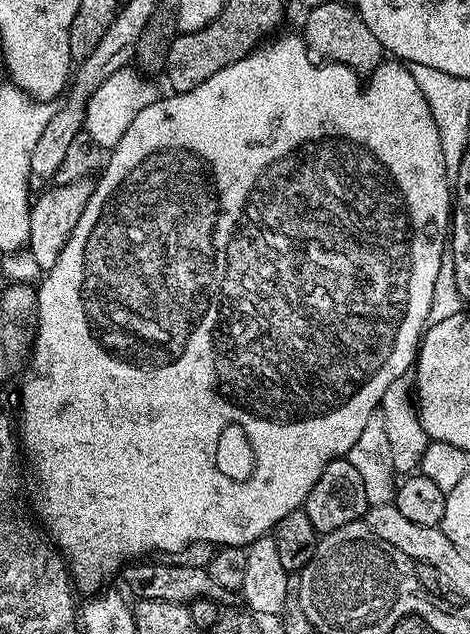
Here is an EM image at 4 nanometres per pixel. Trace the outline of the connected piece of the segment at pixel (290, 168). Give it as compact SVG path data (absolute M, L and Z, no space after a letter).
M302 34L282 35L270 40L271 47L260 46L241 61L213 73L213 77L197 85L197 89L168 94L168 99L160 97L153 105L145 105L145 109L141 109L141 113L133 117L133 125L125 129L125 137L121 137L119 144L106 156L105 166L95 184L95 191L89 197L89 205L85 205L85 213L81 213L77 229L73 229L65 249L61 249L57 265L50 267L42 276L43 284L38 284L37 322L33 346L29 352L31 368L28 369L27 376L23 379L23 388L19 391L17 439L22 450L23 447L27 450L31 467L35 470L35 479L39 482L38 522L47 526L46 534L50 542L65 556L74 586L91 591L87 593L98 592L104 586L102 583L114 571L115 574L122 572L126 564L140 557L150 556L147 555L150 551L180 551L185 549L185 545L197 541L213 543L219 547L246 547L262 535L274 532L281 517L289 517L289 513L302 508L309 497L309 489L313 489L313 485L317 485L317 477L325 473L325 465L329 465L329 461L334 459L344 458L349 449L353 449L357 437L361 437L365 430L369 417L373 417L380 410L385 389L392 385L393 381L404 378L414 368L419 344L428 326L429 305L433 305L433 287L437 285L437 273L441 273L441 265L445 261L450 215L453 210L449 172L441 153L441 137L437 137L437 125L433 125L429 101L425 101L421 89L417 89L417 81L413 81L410 66L402 62L380 63L366 76L367 84L363 87L362 81L359 80L362 79L360 72L343 63L323 61L320 62L320 67L314 67L307 56L309 48Z

